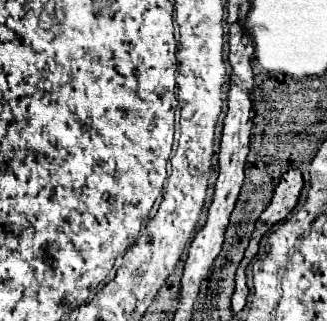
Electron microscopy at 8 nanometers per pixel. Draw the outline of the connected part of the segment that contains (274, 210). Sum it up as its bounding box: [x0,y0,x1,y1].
[249,169,303,251]

